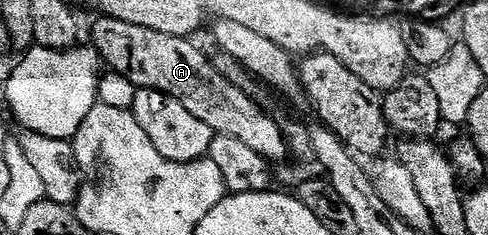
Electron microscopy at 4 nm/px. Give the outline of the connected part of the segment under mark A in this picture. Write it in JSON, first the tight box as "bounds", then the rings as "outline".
{"bounds":[89,16,288,163],"outline":[[[99,16],[98,22],[90,29],[89,44],[98,52],[99,58],[106,61],[111,70],[127,77],[137,89],[155,89],[172,99],[176,103],[184,103],[184,107],[200,123],[204,123],[215,135],[238,139],[244,146],[256,151],[257,155],[263,157],[268,163],[282,163],[288,157],[288,142],[283,128],[277,125],[272,118],[268,117],[249,96],[247,90],[233,85],[220,71],[216,71],[213,60],[205,57],[193,44],[193,40],[176,35],[160,35],[160,31],[148,31],[148,27],[136,27],[132,23],[120,23],[120,19]]]}

